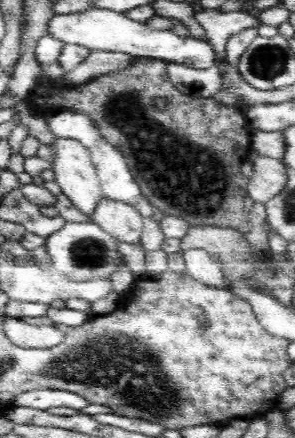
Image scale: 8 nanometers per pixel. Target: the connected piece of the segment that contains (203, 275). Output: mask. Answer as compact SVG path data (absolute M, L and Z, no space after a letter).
M194 248L184 250L182 253L186 273L194 280L213 287L225 287L227 285L223 267L219 267L206 250Z

